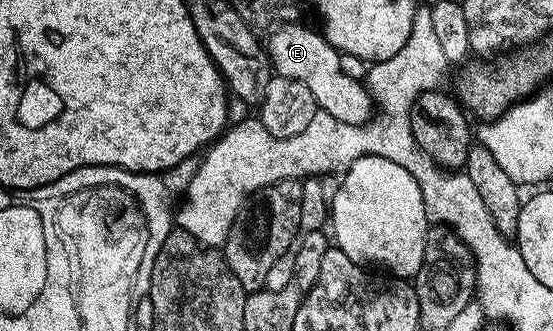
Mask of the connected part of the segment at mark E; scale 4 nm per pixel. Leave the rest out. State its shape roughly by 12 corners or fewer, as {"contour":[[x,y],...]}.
{"contour":[[300,22],[268,36],[272,70],[305,83],[318,108],[356,127],[375,104],[341,52]]}

